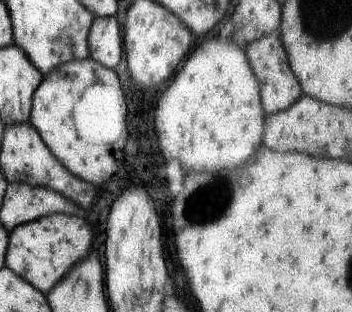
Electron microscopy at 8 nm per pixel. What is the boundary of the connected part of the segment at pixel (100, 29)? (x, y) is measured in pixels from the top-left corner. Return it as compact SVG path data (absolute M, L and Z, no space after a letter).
M116 17L94 19L88 33L88 49L90 58L106 67L116 67L122 61L124 42Z

